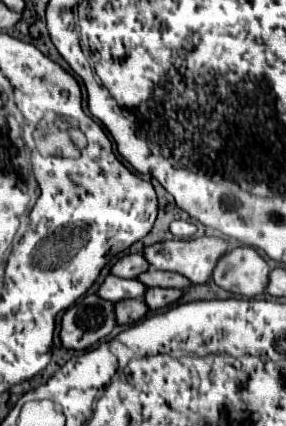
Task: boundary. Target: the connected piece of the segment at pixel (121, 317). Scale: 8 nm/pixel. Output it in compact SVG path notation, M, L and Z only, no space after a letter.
M120 300L116 302L116 322L118 324L136 324L148 314L146 302L140 300Z

